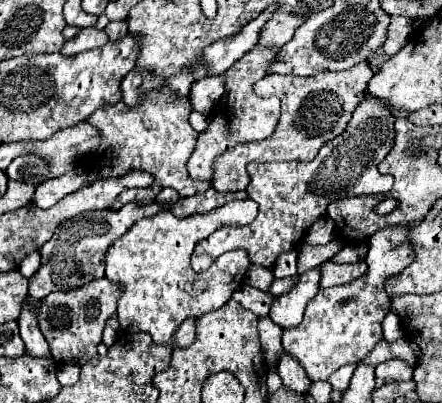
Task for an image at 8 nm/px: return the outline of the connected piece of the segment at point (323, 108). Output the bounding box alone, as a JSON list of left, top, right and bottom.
[213,61,373,191]

